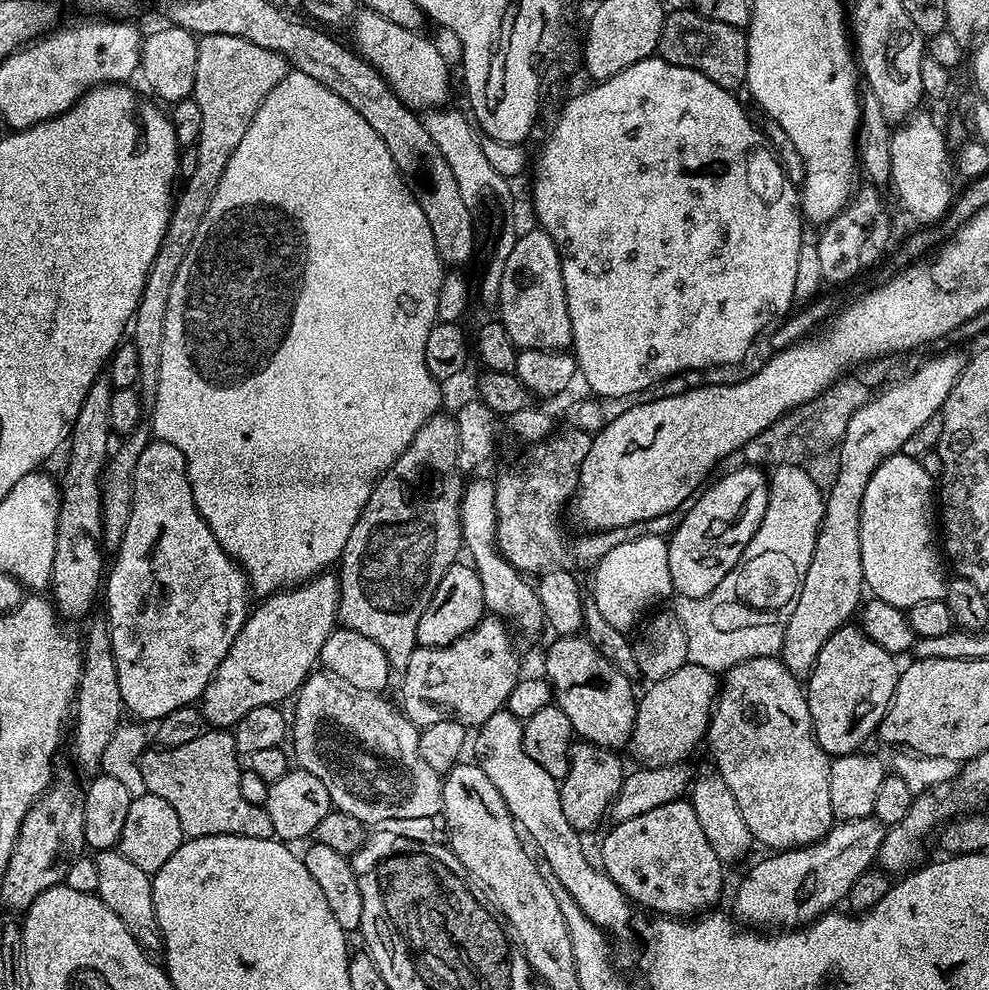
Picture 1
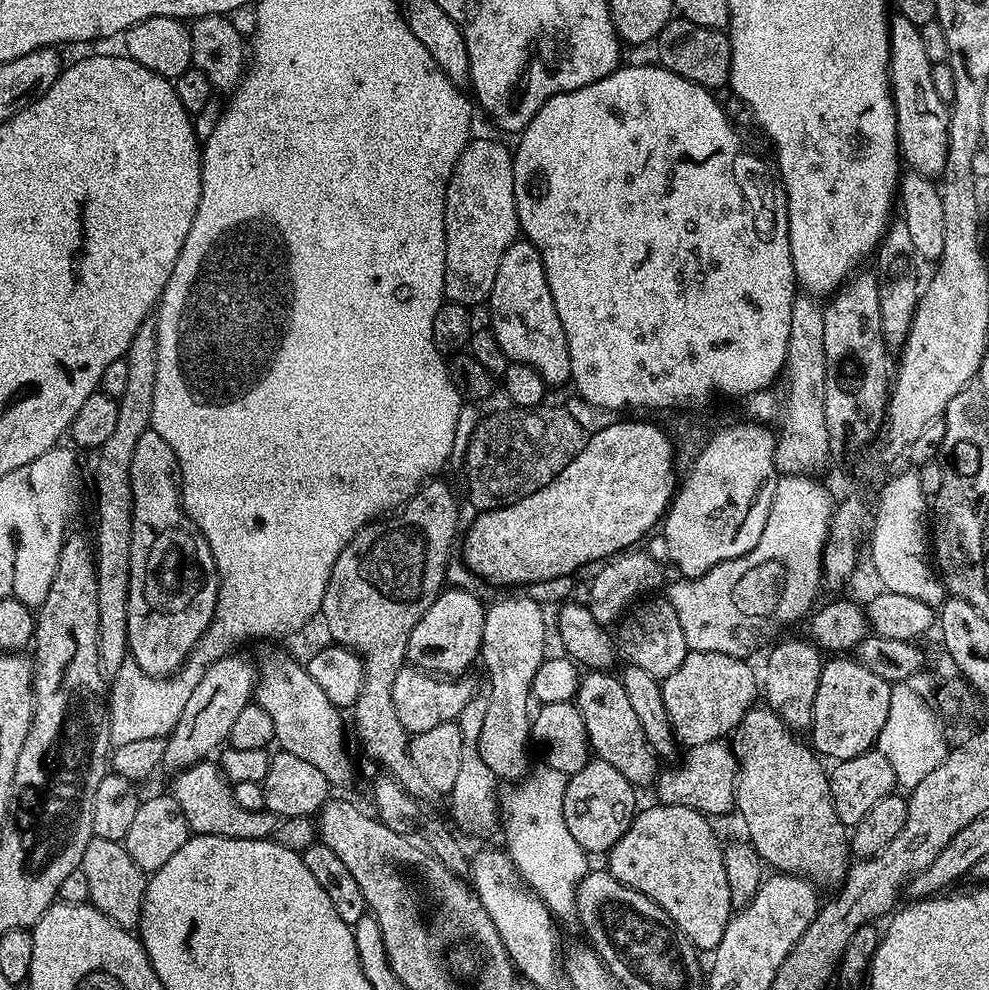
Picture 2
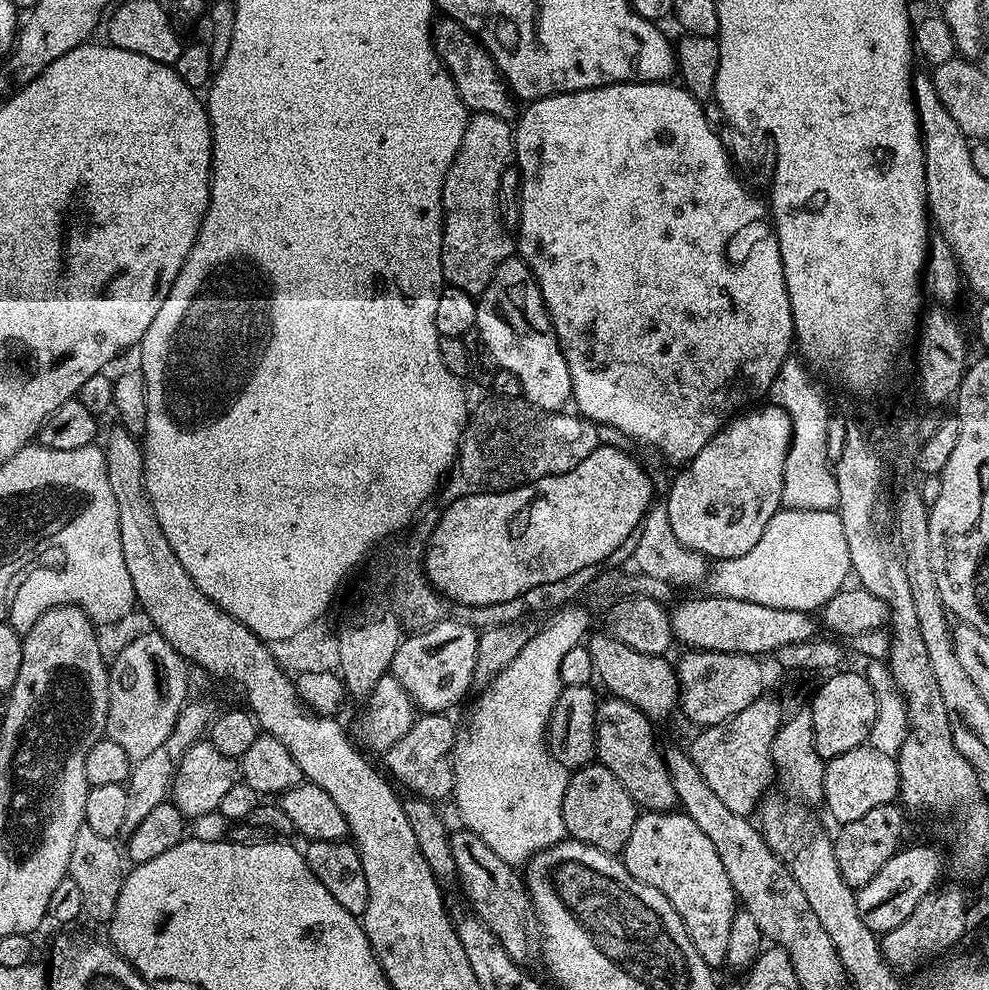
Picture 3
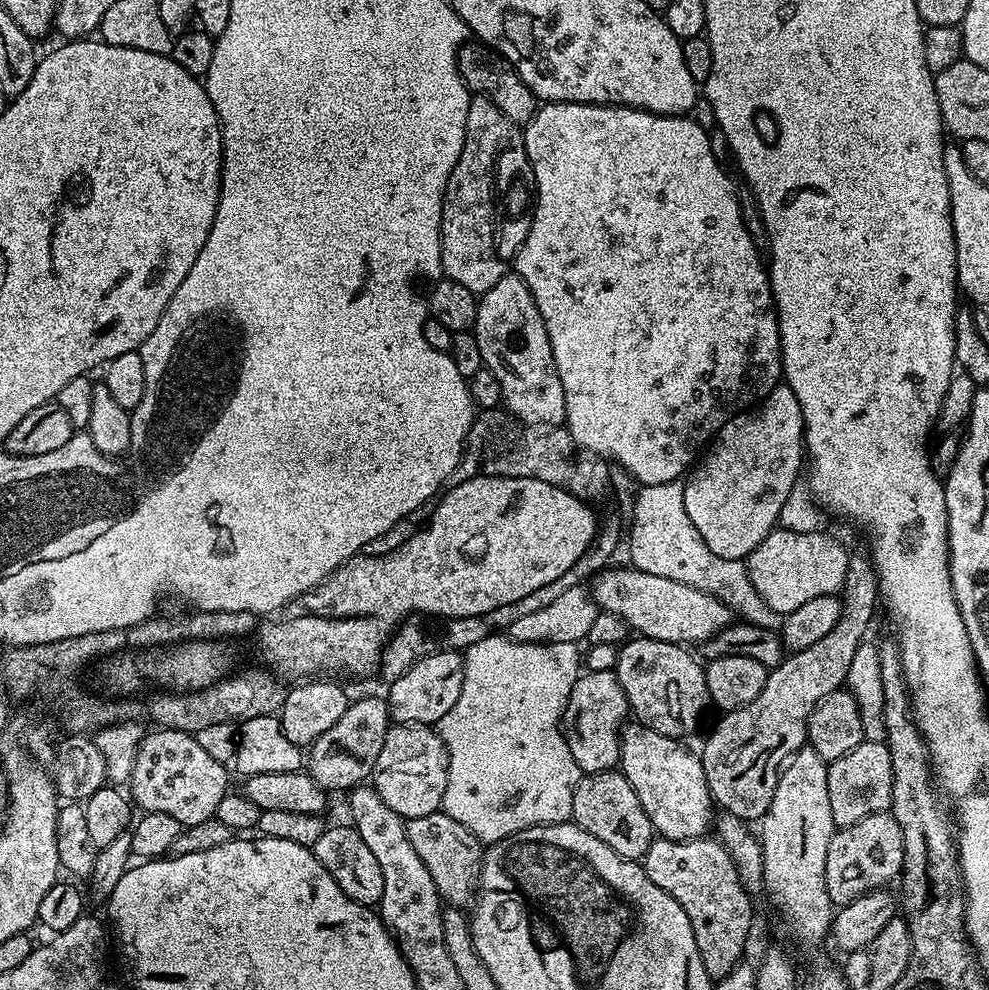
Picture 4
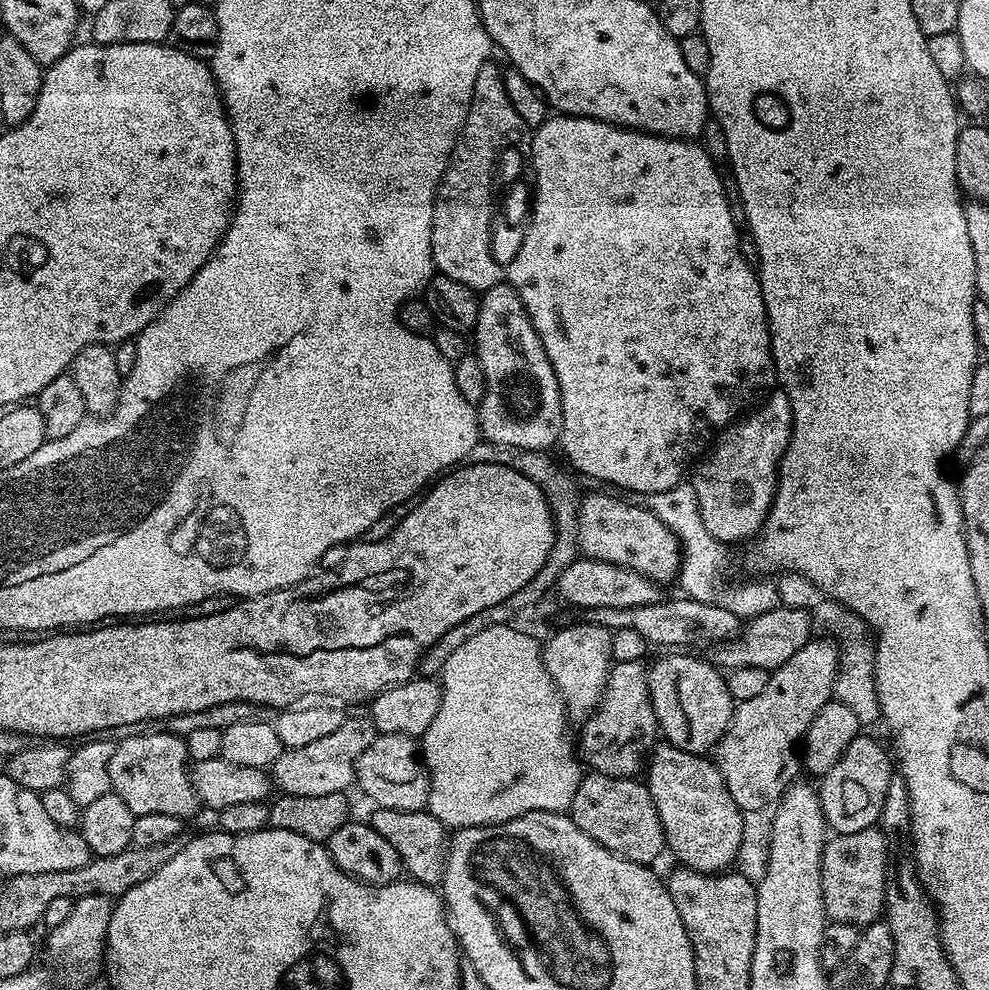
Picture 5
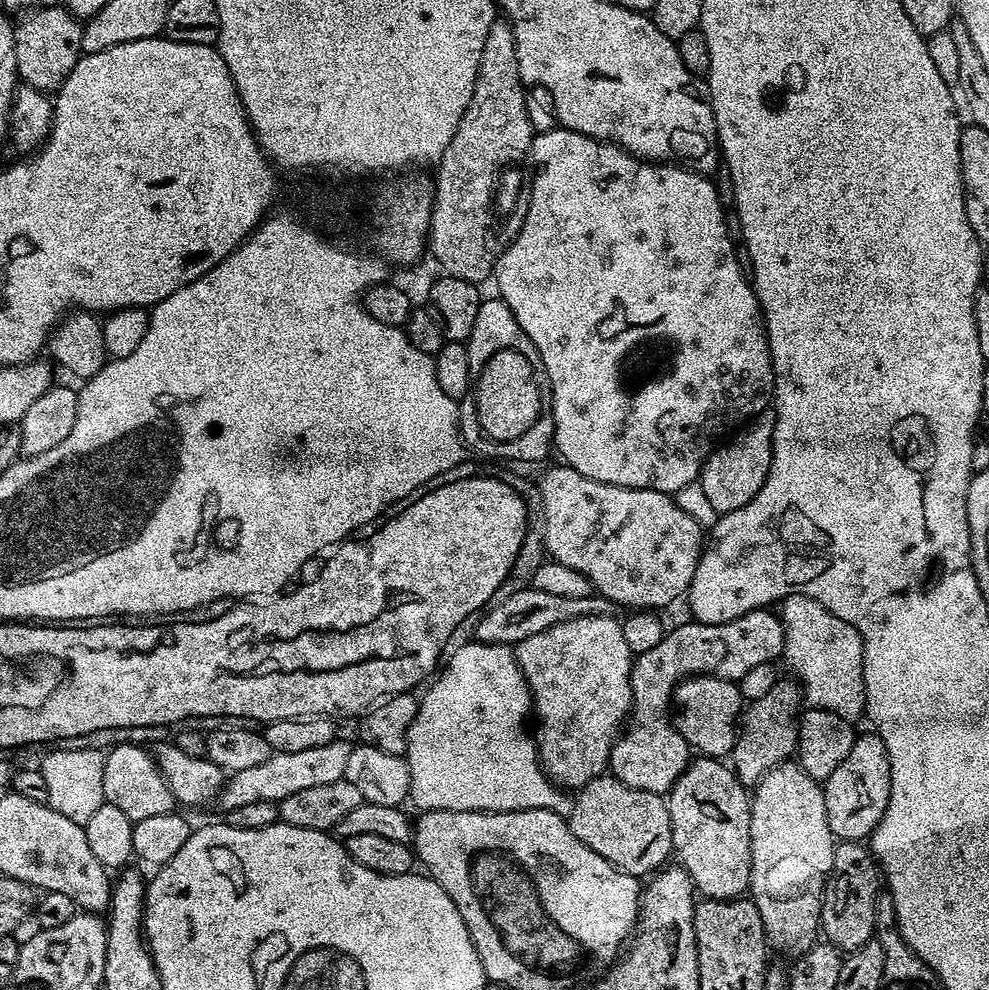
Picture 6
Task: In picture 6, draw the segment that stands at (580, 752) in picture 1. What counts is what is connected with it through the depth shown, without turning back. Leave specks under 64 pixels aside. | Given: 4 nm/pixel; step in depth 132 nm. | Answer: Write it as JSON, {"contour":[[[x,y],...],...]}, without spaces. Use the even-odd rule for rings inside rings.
{"contour":[[[605,774],[586,782],[586,786],[575,793],[572,812],[566,819],[574,838],[578,838],[578,842],[582,842],[582,846],[590,846],[590,850],[594,850],[594,854],[602,854],[602,858],[606,858],[606,862],[610,862],[618,870],[631,876],[647,877],[665,867],[673,855],[672,827],[670,826],[667,799],[661,794],[634,790],[634,786],[626,786],[626,782],[622,782],[617,776]]]}

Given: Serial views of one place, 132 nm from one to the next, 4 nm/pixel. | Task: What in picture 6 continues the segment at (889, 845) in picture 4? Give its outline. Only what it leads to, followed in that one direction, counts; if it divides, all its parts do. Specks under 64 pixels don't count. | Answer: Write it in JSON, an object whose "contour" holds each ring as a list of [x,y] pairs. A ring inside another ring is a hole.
{"contour":[[[846,840],[836,845],[836,853],[834,854],[834,862],[832,863],[832,869],[828,875],[828,881],[824,883],[824,901],[820,907],[820,928],[822,929],[822,936],[827,943],[832,944],[834,947],[839,948],[841,953],[847,954],[858,950],[867,940],[873,939],[876,930],[876,897],[881,895],[882,892],[882,876],[878,871],[878,861],[875,856],[872,855],[869,845],[864,842],[857,842],[854,840]]]}

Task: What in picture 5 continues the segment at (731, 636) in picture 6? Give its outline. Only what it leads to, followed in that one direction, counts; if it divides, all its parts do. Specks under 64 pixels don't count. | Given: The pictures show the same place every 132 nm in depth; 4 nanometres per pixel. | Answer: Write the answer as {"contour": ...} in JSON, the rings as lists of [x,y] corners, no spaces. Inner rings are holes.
{"contour":[[[781,606],[770,610],[770,614],[762,614],[747,621],[734,639],[711,645],[710,660],[724,670],[742,666],[758,666],[771,670],[782,666],[782,662],[789,658],[794,658],[794,654],[798,654],[798,650],[802,650],[802,646],[806,646],[806,642],[813,639],[813,636],[814,625],[806,610]],[[644,660],[613,663],[611,670],[608,671],[606,686],[603,694],[600,695],[598,706],[593,710],[591,716],[583,721],[581,728],[584,729],[580,732],[578,752],[583,763],[587,767],[589,764],[589,769],[592,772],[600,772],[603,776],[626,776],[629,778],[636,778],[641,775],[642,769],[658,740],[656,715],[654,714],[654,706],[650,702],[650,690],[648,689],[648,668]]]}

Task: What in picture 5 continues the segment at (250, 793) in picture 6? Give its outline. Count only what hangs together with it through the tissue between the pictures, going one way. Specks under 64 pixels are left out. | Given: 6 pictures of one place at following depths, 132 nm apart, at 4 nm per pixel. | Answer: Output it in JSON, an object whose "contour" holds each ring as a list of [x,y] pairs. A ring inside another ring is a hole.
{"contour":[[[349,715],[342,722],[342,726],[338,726],[338,730],[332,731],[327,738],[309,742],[307,746],[298,746],[297,748],[281,751],[280,756],[272,763],[270,769],[270,775],[275,787],[277,789],[280,788],[279,791],[283,795],[305,796],[306,798],[314,798],[318,794],[347,793],[349,791],[348,787],[353,787],[356,778],[358,758],[362,758],[362,753],[365,752],[366,746],[370,746],[370,742],[374,742],[376,735],[378,735],[377,730],[367,715]]]}

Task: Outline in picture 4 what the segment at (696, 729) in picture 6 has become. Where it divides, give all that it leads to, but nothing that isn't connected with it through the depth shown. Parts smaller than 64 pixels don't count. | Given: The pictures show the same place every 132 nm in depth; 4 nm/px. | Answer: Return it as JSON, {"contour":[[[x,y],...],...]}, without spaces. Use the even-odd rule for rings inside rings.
{"contour":[[[648,636],[619,645],[614,671],[628,699],[631,715],[645,728],[663,736],[685,738],[699,726],[704,711],[710,708],[705,665],[688,652],[691,651],[687,647],[651,640]]]}

